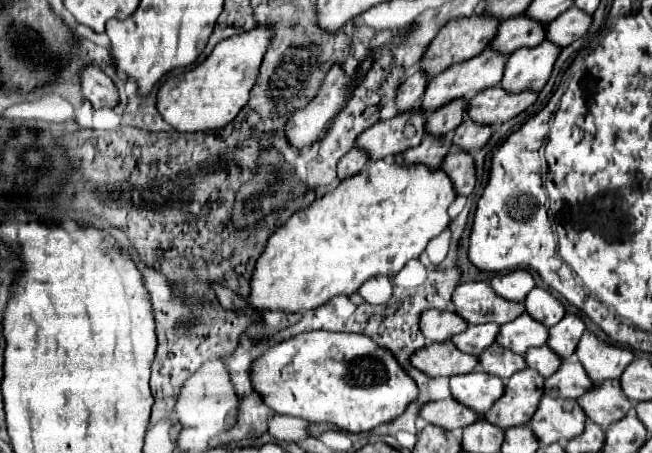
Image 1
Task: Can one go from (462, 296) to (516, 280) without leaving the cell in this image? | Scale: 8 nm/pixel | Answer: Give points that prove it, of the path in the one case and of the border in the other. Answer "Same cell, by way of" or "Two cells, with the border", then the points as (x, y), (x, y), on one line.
Two cells, with the border (489, 281), (490, 286), (493, 288), (493, 291), (495, 291), (495, 293), (499, 295), (499, 297), (506, 299), (506, 302), (524, 302)

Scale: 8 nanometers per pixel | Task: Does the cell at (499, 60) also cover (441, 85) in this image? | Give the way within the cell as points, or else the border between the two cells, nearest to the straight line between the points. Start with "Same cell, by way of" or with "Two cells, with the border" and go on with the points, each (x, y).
Same cell, by way of (493, 65), (455, 73)

